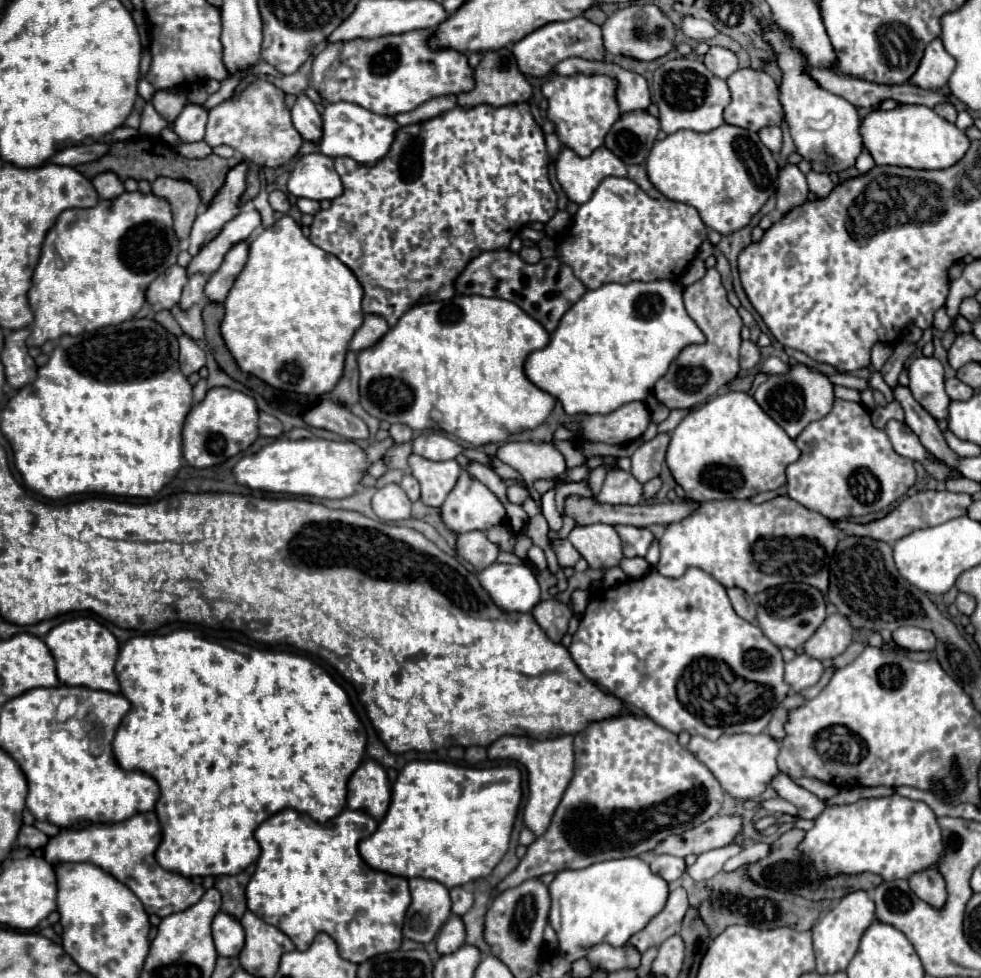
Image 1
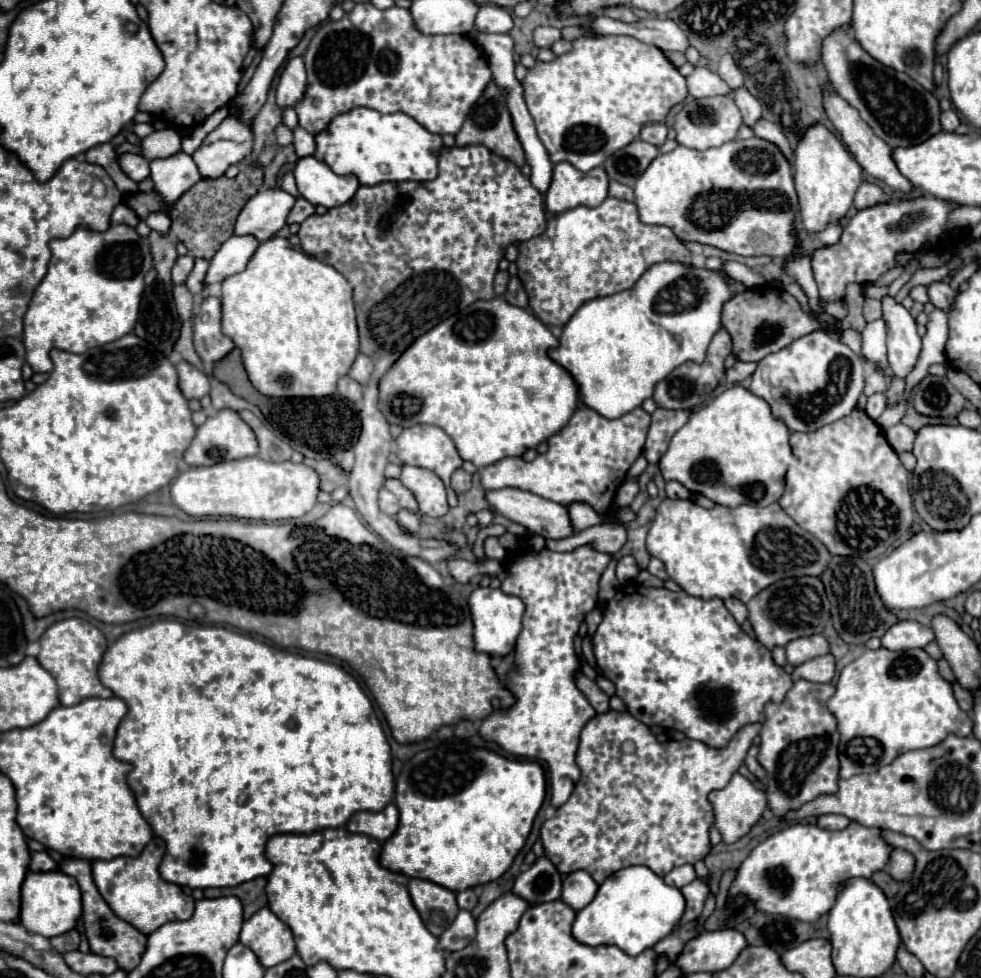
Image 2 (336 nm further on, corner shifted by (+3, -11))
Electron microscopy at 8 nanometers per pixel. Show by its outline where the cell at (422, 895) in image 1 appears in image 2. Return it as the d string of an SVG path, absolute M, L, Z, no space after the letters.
M410 879L408 891L424 925L436 937L456 919L456 893L426 879Z

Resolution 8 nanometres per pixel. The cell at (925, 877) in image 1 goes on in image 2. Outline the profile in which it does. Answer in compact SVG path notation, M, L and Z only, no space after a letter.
M892 849L890 861L884 867L884 871L896 881L908 881L910 875L912 875L912 869L914 869L912 853L908 853L904 849Z

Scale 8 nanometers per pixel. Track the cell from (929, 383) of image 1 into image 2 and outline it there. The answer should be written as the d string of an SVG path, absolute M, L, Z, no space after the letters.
M882 297L882 319L888 331L888 363L896 377L906 377L918 361L922 341L910 311L894 297Z

